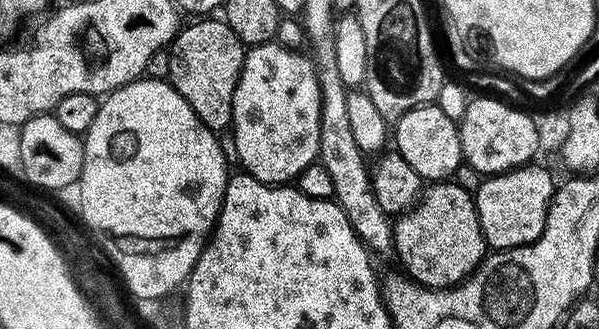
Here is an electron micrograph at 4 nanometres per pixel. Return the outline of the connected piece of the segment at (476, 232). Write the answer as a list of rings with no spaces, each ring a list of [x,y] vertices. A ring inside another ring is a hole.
[[[457,180],[426,185],[419,201],[393,222],[393,250],[401,261],[400,269],[430,290],[458,286],[476,272],[487,253],[474,195],[453,181]]]

